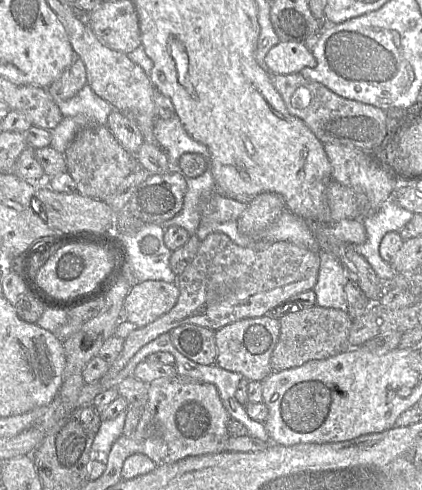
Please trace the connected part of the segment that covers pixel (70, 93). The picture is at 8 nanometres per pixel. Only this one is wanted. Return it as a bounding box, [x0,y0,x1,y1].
[47,57,87,104]

